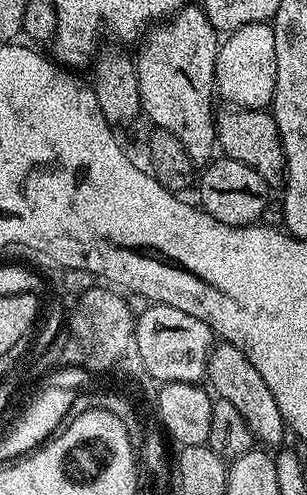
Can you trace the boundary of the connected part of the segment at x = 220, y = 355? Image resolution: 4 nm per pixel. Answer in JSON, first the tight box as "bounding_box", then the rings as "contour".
{"bounding_box":[206,343,286,444],"contour":[[[217,343],[206,357],[206,384],[219,399],[232,403],[238,414],[246,418],[246,426],[250,426],[253,437],[264,444],[280,444],[286,436],[286,425],[282,418],[282,410],[278,410],[278,402],[274,402],[274,394],[270,394],[270,386],[262,382],[262,374],[254,370],[250,358],[242,354],[233,344]]]}

